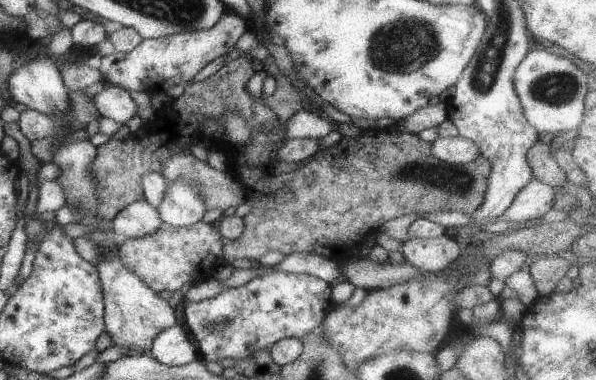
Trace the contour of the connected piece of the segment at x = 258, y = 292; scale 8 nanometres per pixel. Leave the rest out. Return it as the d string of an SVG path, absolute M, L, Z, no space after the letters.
M273 270L247 281L245 285L224 289L213 298L185 303L183 313L205 362L225 358L240 360L253 355L259 349L269 348L283 338L305 337L307 333L316 331L325 321L325 317L337 307L331 299L331 289L326 281L312 275Z

